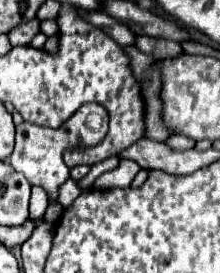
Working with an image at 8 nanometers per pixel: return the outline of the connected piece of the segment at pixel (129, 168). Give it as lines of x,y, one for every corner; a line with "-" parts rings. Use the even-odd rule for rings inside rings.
121,159
119,165
107,173
103,173
101,177
97,177
95,181
95,189
111,189
111,187
129,187
133,177
139,173
139,165
135,165
135,161
127,161

